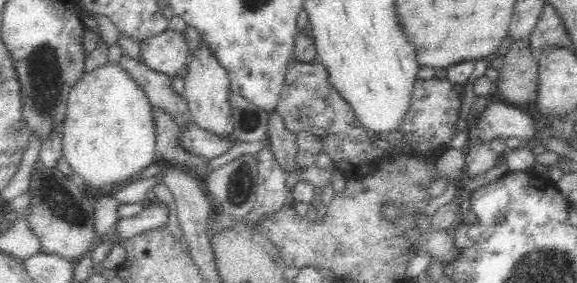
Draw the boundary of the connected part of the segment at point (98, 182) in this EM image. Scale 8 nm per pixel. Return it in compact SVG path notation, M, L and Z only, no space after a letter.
M106 61L102 67L81 75L69 94L62 153L83 188L102 188L108 184L120 187L155 163L157 126L153 109L137 80L119 62Z

